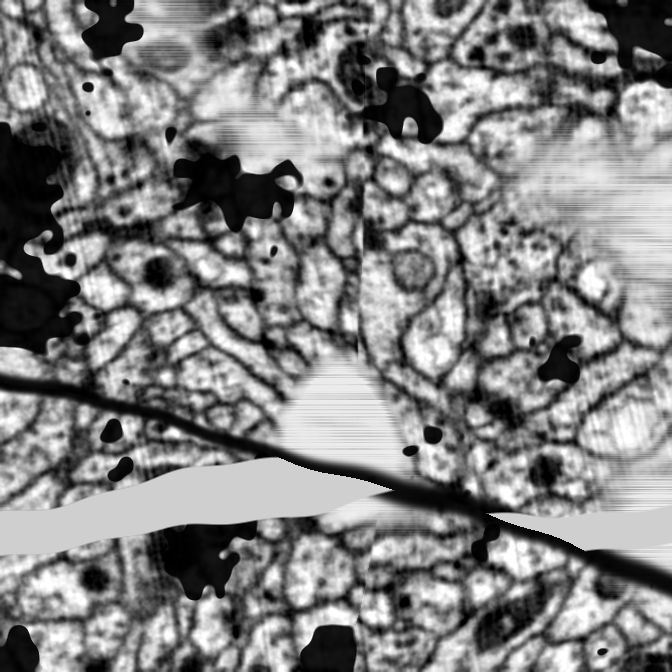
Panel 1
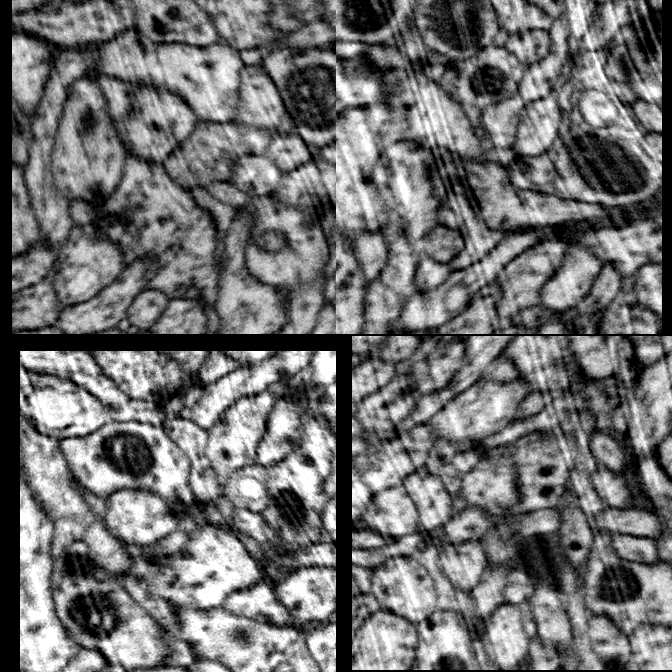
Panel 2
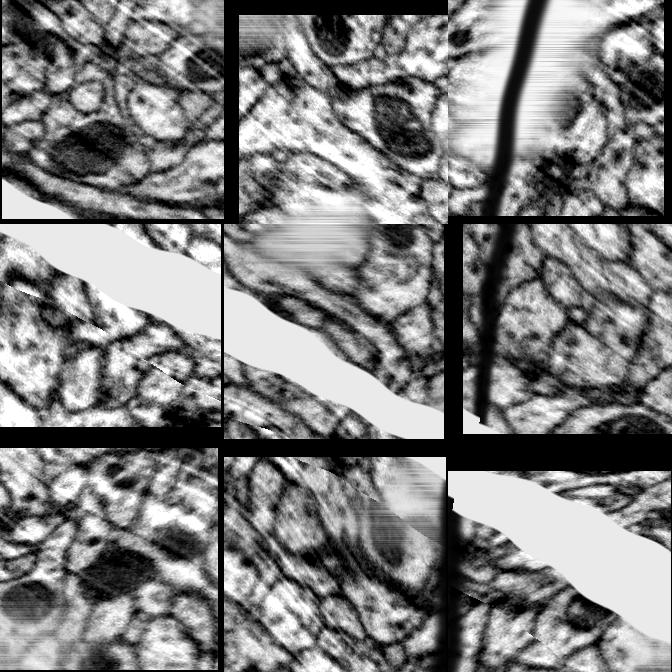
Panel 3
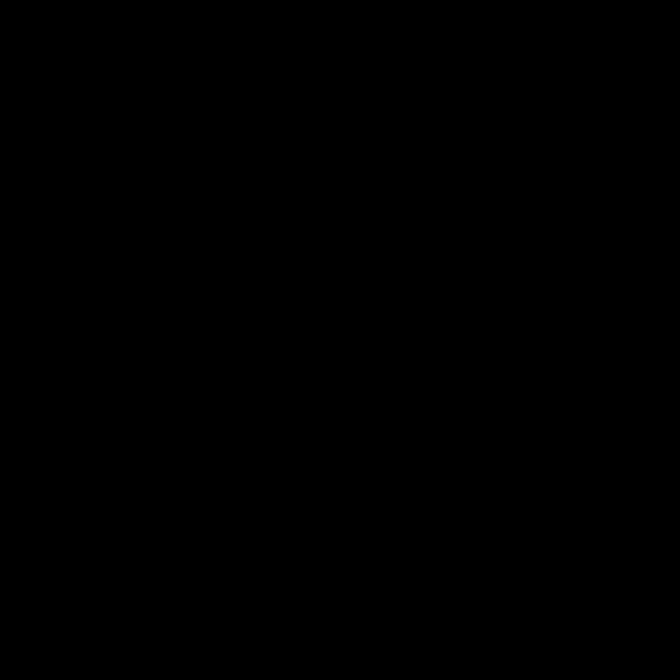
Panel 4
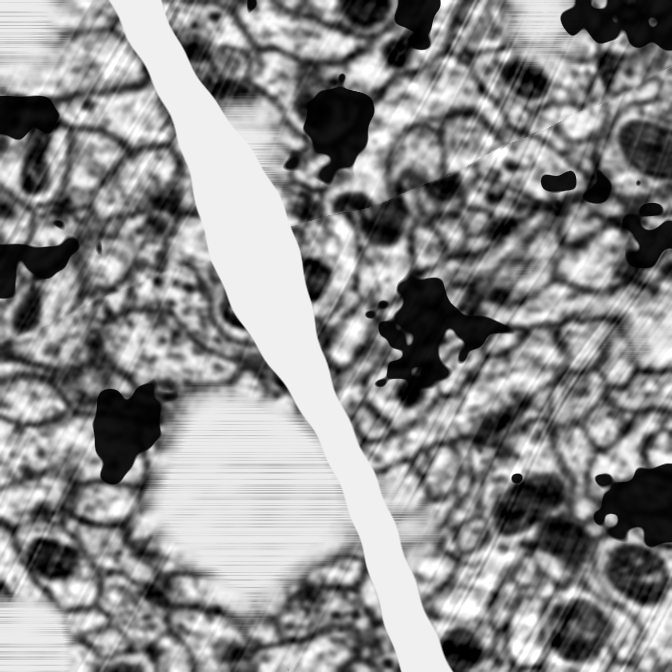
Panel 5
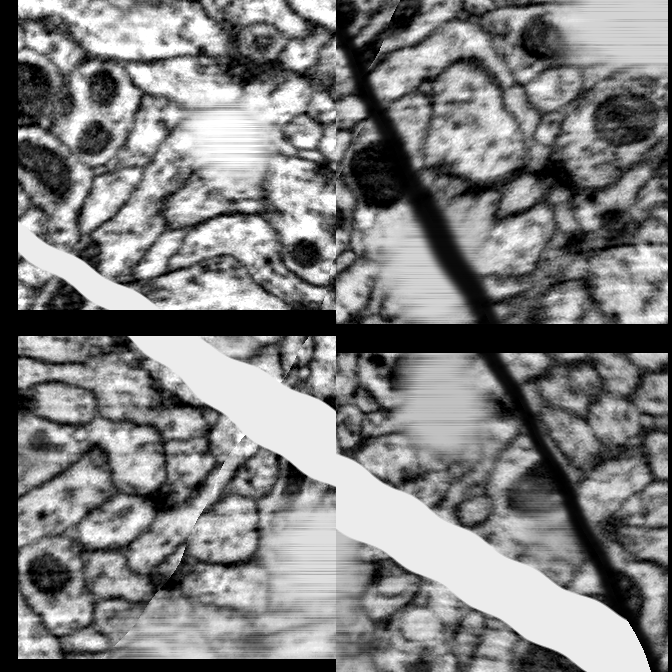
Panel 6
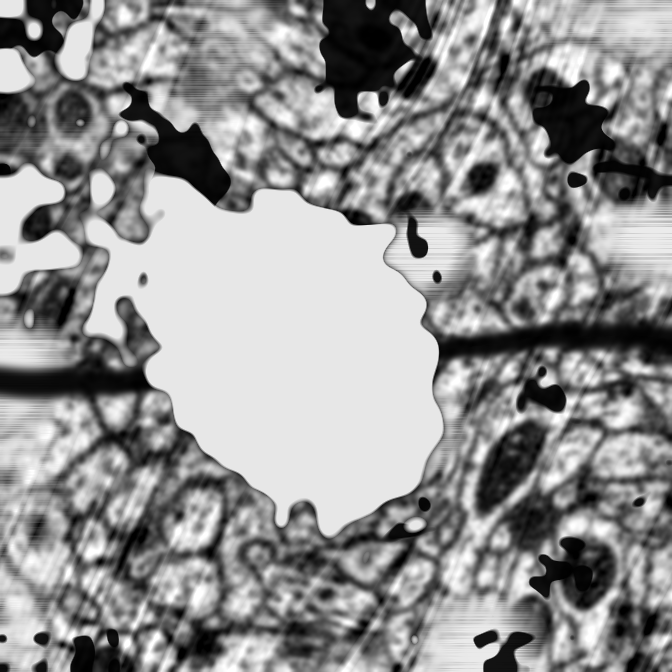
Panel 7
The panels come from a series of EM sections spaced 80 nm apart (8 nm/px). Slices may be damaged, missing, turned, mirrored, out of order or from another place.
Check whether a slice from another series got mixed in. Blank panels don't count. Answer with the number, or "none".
none

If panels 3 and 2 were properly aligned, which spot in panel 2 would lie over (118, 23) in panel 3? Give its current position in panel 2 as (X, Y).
(565, 31)

